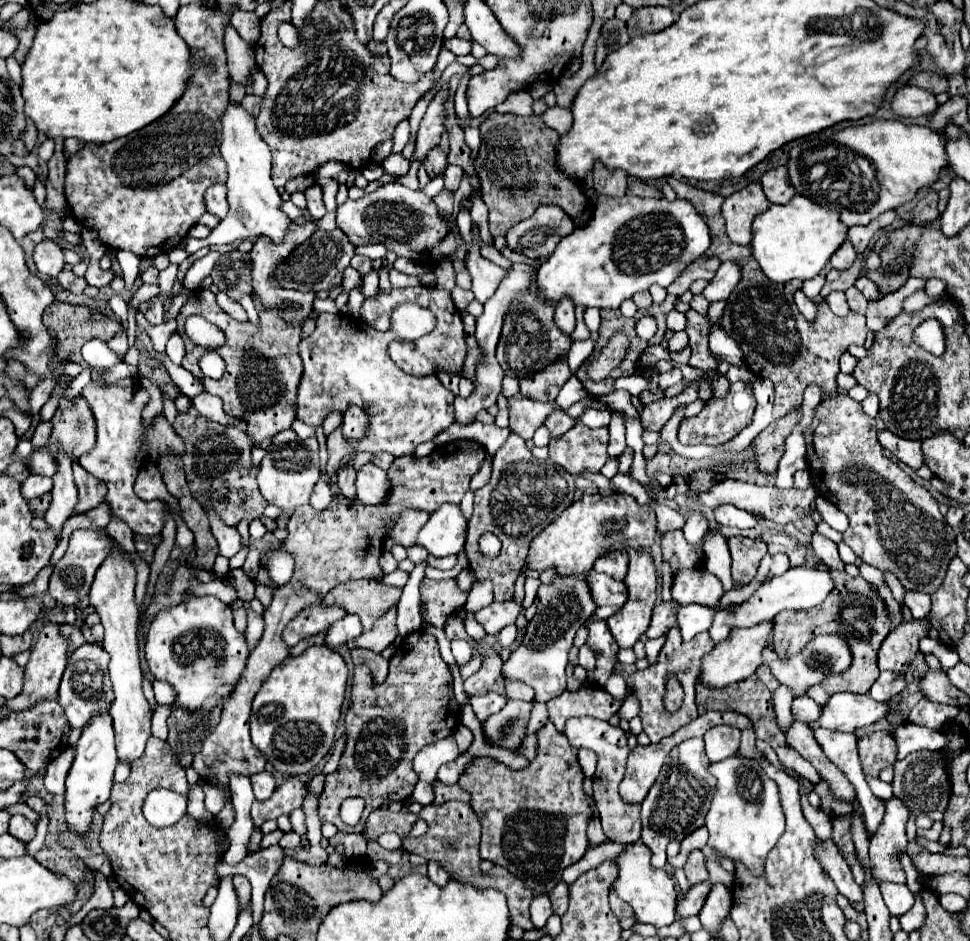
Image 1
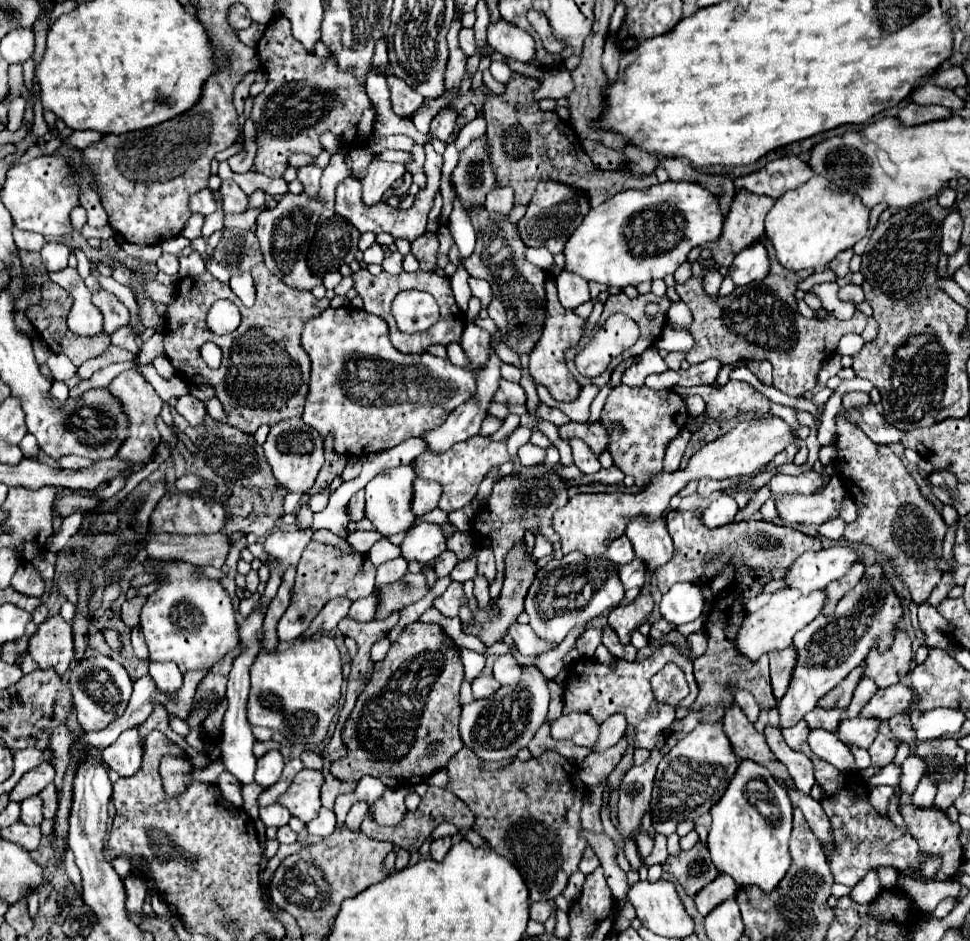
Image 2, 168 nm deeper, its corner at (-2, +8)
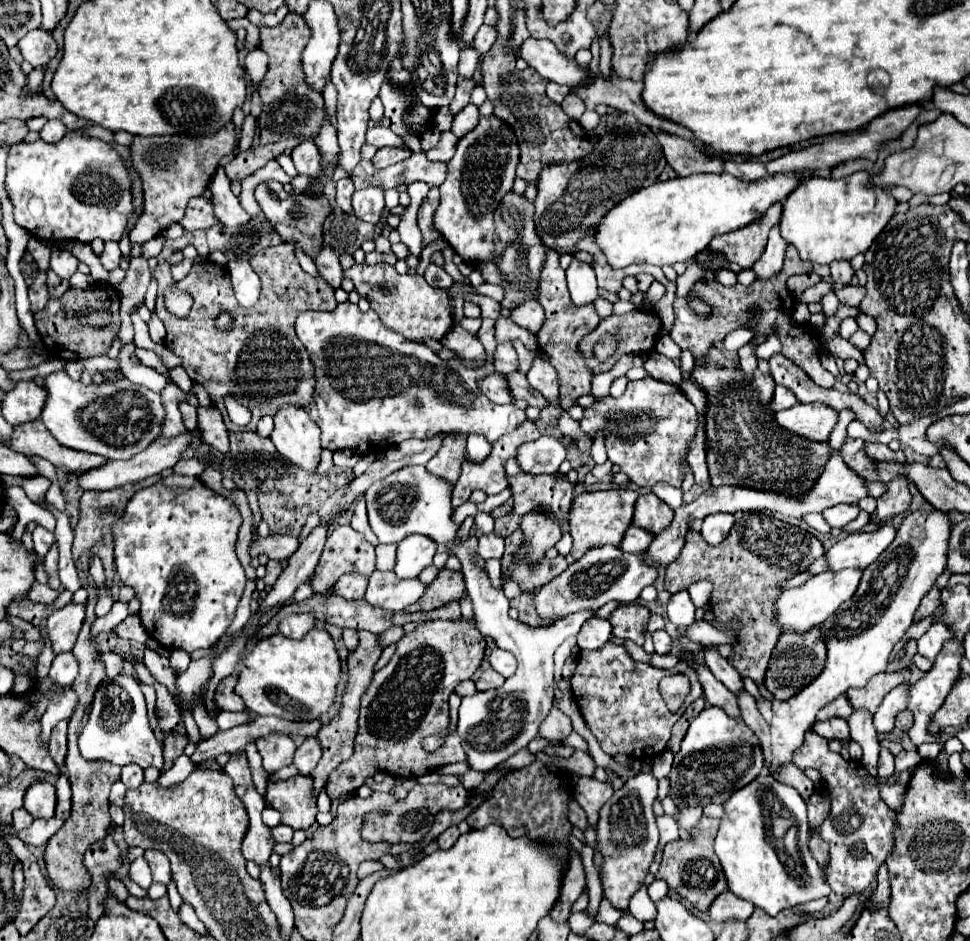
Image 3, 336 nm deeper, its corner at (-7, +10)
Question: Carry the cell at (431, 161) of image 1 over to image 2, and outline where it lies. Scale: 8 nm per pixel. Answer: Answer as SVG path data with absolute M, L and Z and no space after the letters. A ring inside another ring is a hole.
M446 107L444 111L440 111L434 121L432 121L432 133L440 139L440 141L446 141L448 135L452 135L454 131L454 125L456 125L456 117L458 117L458 111L456 107Z

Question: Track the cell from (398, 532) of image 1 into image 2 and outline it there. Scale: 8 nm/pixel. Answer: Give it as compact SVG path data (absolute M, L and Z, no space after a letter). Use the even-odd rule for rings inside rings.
M416 477L414 481L414 513L418 517L430 513L438 507L442 495L442 485L436 481L426 481L422 477Z

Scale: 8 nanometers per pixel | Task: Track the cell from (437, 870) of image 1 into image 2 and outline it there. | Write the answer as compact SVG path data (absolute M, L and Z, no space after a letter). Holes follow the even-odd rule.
M446 835L446 837L440 837L440 839L434 839L432 845L430 845L430 857L432 857L434 861L442 861L444 855L450 851L452 841L454 841L452 835Z

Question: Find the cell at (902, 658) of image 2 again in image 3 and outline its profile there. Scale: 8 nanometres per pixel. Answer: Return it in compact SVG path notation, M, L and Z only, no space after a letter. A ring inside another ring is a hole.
M901 669L901 671L893 671L893 673L879 673L875 677L871 677L871 681L867 681L867 685L863 689L849 689L847 697L855 709L863 707L869 713L875 713L875 709L881 705L883 697L897 685L909 683L909 677L911 677L909 669Z

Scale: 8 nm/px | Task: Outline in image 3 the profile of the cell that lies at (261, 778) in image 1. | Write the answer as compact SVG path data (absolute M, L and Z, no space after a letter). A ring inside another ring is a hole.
M269 735L257 741L257 751L263 757L263 767L267 773L275 773L293 761L295 743L287 735Z

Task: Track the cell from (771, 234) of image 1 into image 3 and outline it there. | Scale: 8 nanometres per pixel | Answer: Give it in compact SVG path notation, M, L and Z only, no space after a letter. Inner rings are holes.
M867 171L841 179L811 177L795 187L783 201L779 229L781 237L799 251L803 261L829 265L835 259L853 259L857 253L865 253L895 213L895 205L893 195L869 183Z

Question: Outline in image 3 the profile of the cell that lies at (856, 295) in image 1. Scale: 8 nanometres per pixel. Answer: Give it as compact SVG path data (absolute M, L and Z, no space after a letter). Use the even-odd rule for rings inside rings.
M847 285L847 287L837 289L837 291L835 291L835 295L839 297L839 301L841 301L843 305L853 305L853 307L859 307L861 299L865 297L865 287L861 287L861 285L857 285L857 287Z

